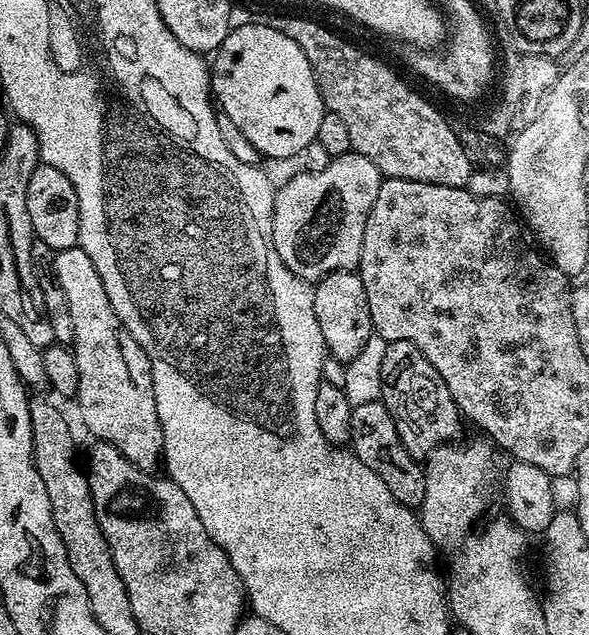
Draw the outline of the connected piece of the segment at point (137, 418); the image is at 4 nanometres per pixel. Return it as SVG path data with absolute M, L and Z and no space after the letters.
M81 247L68 248L52 257L53 276L61 287L61 296L65 299L65 308L69 311L69 328L73 331L71 351L75 366L79 366L79 390L75 397L77 408L81 411L81 420L91 435L98 441L115 446L123 458L127 458L141 472L153 472L163 460L163 430L159 422L159 410L155 410L155 386L151 374L151 362L147 354L131 338L123 326L107 290L103 290L103 278L95 270L95 262L87 258Z

